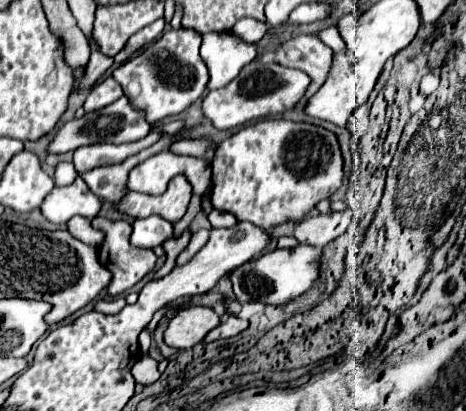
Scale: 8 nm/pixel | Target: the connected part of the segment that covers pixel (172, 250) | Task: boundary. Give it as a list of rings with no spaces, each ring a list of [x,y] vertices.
[[[188,228],[178,238],[167,239],[167,241],[163,243],[162,247],[166,252],[166,261],[164,265],[155,273],[153,279],[159,279],[171,272],[171,269],[173,269],[173,267],[176,265],[175,261],[177,256],[188,245],[191,235],[192,234]]]

